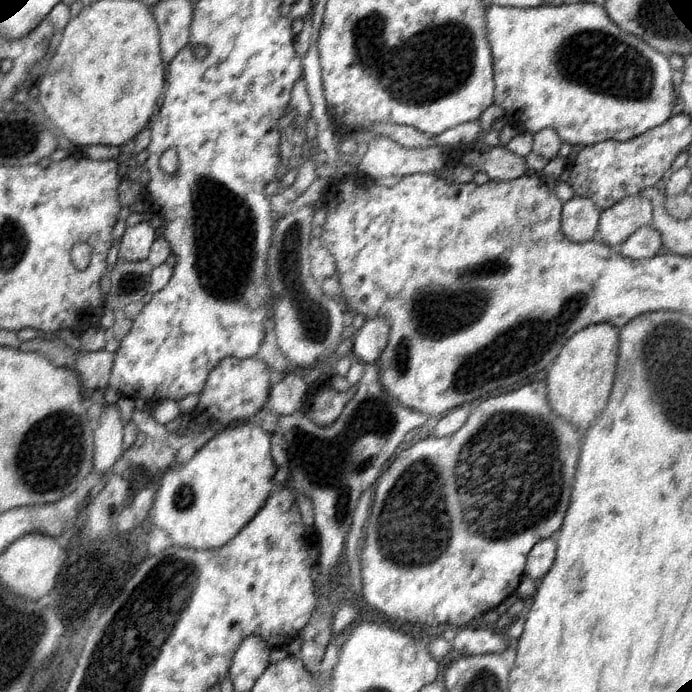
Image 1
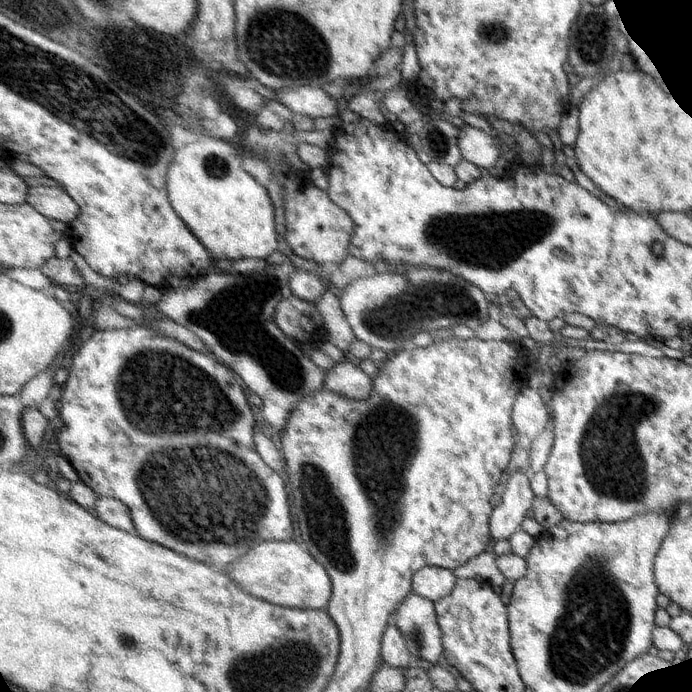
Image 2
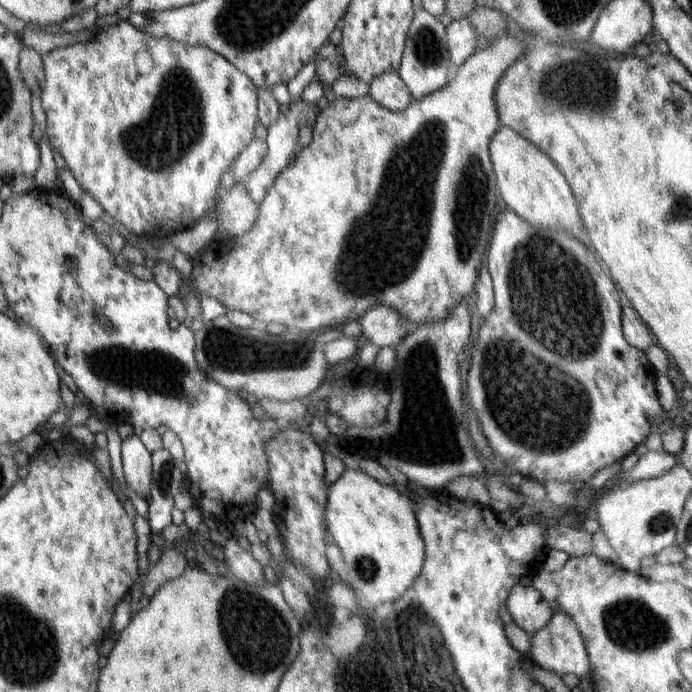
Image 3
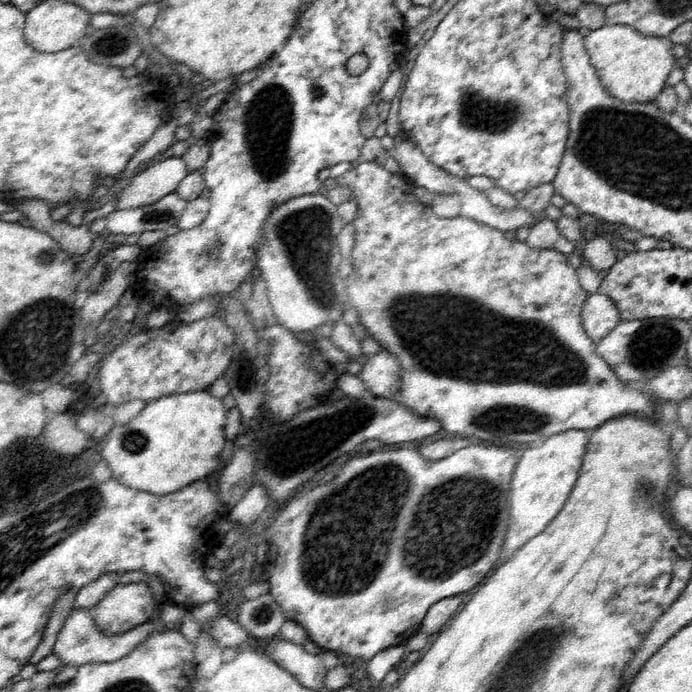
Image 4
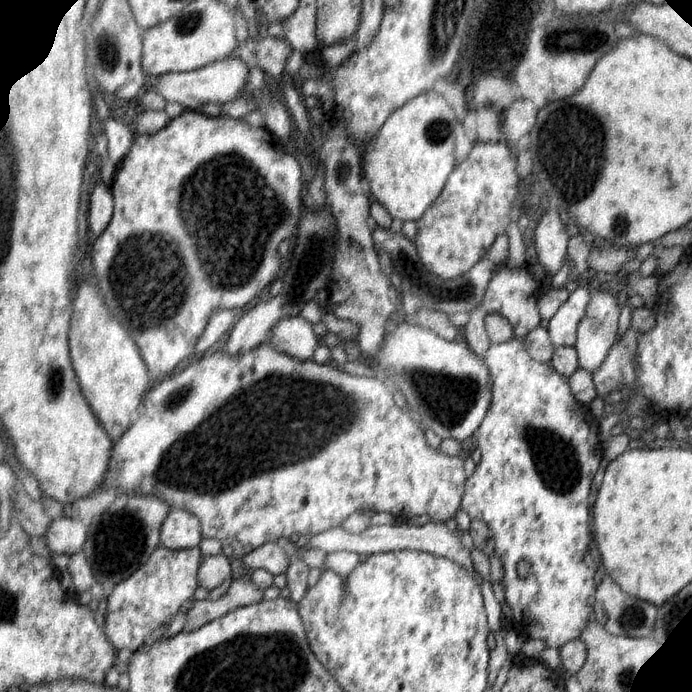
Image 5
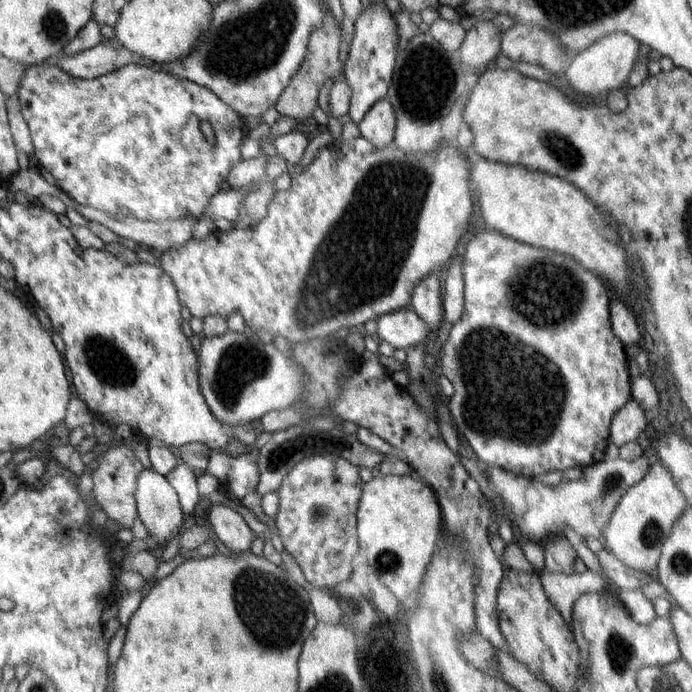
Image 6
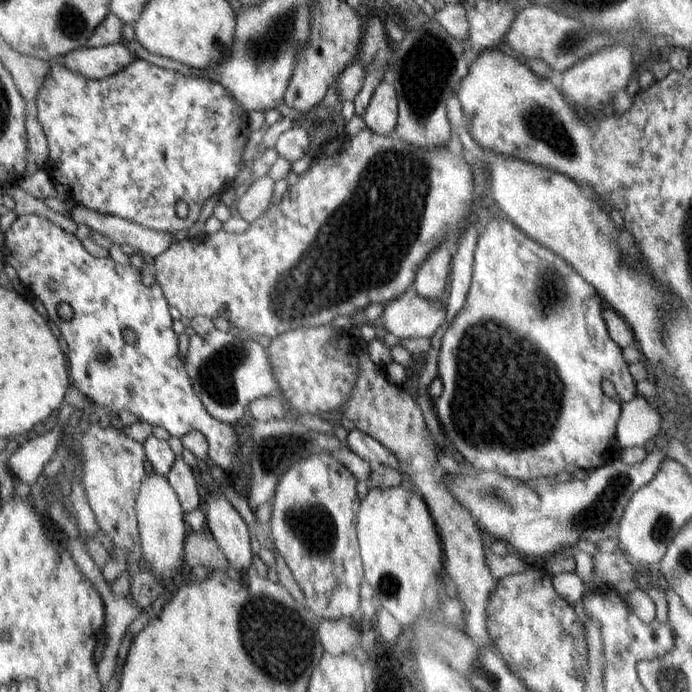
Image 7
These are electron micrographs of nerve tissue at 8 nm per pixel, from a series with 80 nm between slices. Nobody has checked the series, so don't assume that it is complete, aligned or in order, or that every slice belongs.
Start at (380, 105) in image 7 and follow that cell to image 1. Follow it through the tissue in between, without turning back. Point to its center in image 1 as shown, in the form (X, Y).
(580, 217)

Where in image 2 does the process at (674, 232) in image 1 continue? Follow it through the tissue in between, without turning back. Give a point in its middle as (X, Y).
(386, 682)

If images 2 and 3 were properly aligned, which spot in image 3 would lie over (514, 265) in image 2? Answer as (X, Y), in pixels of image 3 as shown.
(157, 342)

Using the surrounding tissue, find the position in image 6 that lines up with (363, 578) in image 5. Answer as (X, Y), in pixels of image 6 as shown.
(207, 165)

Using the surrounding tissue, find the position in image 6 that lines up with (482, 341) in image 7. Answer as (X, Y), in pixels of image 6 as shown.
(483, 345)

